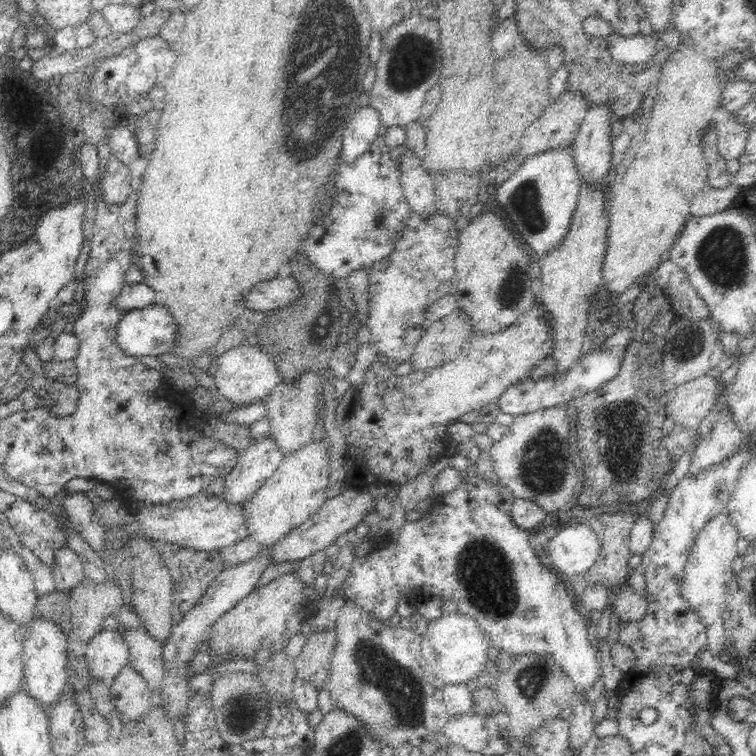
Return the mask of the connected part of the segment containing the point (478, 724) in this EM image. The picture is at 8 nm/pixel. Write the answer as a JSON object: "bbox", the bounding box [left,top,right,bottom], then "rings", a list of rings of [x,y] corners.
{"bbox":[443,712,492,752],"rings":[[[472,712],[450,717],[443,733],[456,746],[462,746],[470,752],[481,752],[492,738],[488,729],[485,717]]]}

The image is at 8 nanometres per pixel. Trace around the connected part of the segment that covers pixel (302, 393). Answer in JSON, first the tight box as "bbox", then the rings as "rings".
{"bbox":[264,367,332,455],"rings":[[[308,367],[301,372],[295,382],[282,381],[266,397],[264,402],[266,408],[266,418],[271,424],[271,437],[279,446],[279,449],[286,455],[296,452],[298,448],[306,446],[312,441],[312,434],[316,428],[316,397],[322,393],[322,388],[326,378],[332,377],[328,369],[312,369]]]}

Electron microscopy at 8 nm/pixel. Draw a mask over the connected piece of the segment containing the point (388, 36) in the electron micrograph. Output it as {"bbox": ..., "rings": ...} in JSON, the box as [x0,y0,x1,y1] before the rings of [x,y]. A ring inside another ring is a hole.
{"bbox":[370,11,443,130],"rings":[[[416,11],[404,20],[396,22],[382,34],[382,48],[380,58],[377,61],[376,81],[370,90],[370,104],[380,114],[380,122],[383,130],[391,126],[405,127],[414,121],[422,121],[421,112],[425,102],[425,96],[434,85],[438,85],[443,70],[442,50],[440,49],[439,24],[434,17],[421,17]]]}

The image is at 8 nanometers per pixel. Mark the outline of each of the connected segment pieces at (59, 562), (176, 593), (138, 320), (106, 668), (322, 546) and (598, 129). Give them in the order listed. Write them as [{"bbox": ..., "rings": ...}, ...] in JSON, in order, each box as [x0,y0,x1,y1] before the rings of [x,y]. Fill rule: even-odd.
[{"bbox":[51,547,86,592],"rings":[[[69,547],[62,548],[56,552],[51,567],[56,591],[70,592],[80,582],[86,580],[83,562],[78,558],[76,552]]]},{"bbox":[148,541,226,622],"rings":[[[148,541],[157,553],[160,554],[160,559],[164,561],[170,575],[173,579],[173,603],[172,615],[174,620],[178,622],[187,612],[190,612],[204,596],[204,593],[210,584],[218,577],[218,574],[226,568],[223,559],[220,556],[220,551],[196,551],[187,547],[180,547],[170,543],[162,543],[158,541]]]},{"bbox":[116,303,178,358],"rings":[[[156,303],[149,304],[141,309],[134,309],[123,313],[116,330],[116,343],[126,354],[140,358],[141,356],[158,356],[169,353],[174,348],[174,339],[177,337],[178,322],[172,318],[170,311]]]},{"bbox":[84,628,129,685],"rings":[[[104,628],[96,633],[86,645],[84,657],[90,676],[110,685],[115,676],[118,676],[122,669],[129,665],[129,646],[120,635],[120,631]]]},{"bbox":[270,490,376,564],"rings":[[[346,490],[340,494],[329,498],[324,502],[323,506],[313,514],[313,516],[298,526],[295,530],[288,533],[288,536],[276,542],[270,550],[270,564],[279,564],[284,562],[301,562],[310,556],[313,556],[320,550],[325,550],[328,546],[348,533],[351,529],[355,529],[368,513],[375,511],[376,504],[372,500],[372,495],[368,492],[359,492],[358,490]]]},{"bbox":[572,105,614,187],"rings":[[[608,105],[590,107],[572,144],[578,175],[592,187],[605,186],[604,178],[612,170],[610,125],[614,119]]]}]

